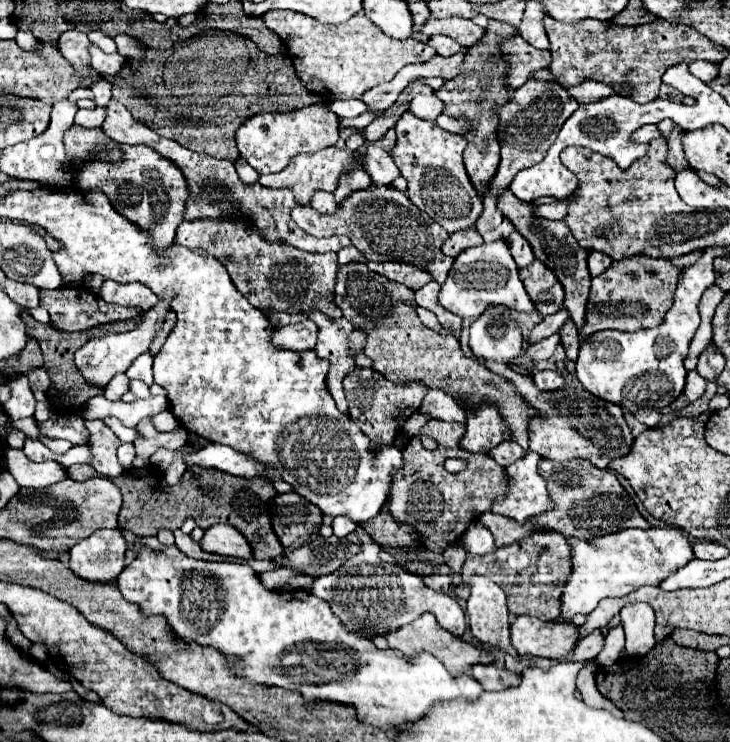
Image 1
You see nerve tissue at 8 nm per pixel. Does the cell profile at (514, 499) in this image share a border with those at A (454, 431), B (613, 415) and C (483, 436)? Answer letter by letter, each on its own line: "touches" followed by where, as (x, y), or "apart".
A: touches (505, 489)
B: touches (536, 453)
C: apart

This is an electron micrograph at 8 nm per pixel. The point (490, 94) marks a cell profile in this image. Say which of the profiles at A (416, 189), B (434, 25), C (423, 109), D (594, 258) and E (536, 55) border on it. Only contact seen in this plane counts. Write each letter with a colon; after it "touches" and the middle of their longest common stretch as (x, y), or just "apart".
A: touches (466, 170)
B: touches (479, 41)
C: touches (440, 101)
D: apart
E: touches (504, 75)

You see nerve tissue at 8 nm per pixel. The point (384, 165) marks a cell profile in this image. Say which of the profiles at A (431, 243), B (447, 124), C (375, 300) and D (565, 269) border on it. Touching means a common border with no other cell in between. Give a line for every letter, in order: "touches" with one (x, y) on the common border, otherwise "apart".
A: touches (381, 185)
B: apart
C: apart
D: apart

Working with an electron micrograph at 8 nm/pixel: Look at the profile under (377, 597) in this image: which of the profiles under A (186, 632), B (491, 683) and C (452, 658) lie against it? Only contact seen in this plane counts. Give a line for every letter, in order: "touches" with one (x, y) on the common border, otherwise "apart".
A: touches (337, 618)
B: apart
C: touches (419, 617)

